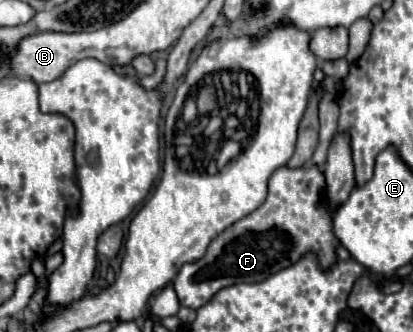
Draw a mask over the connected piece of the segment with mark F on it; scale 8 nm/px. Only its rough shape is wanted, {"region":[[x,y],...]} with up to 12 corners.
{"region":[[283,166],[267,200],[173,280],[197,310],[309,250],[337,260],[323,174]]}

